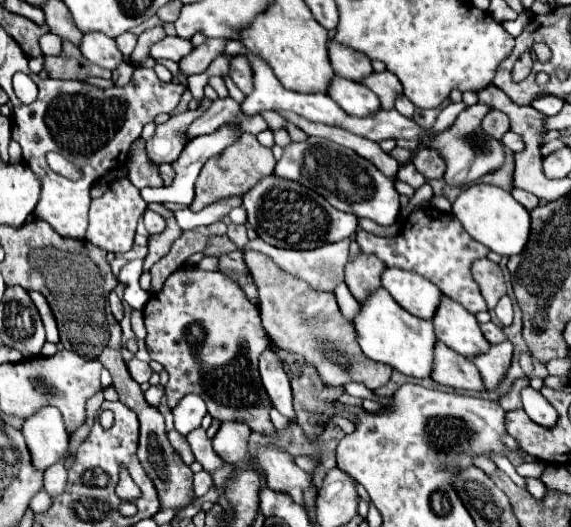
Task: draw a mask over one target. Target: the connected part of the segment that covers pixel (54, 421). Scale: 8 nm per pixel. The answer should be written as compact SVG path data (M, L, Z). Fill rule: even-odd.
M53 407L39 409L23 423L21 431L31 453L31 463L37 471L55 465L67 451L69 435L65 433L61 413Z

